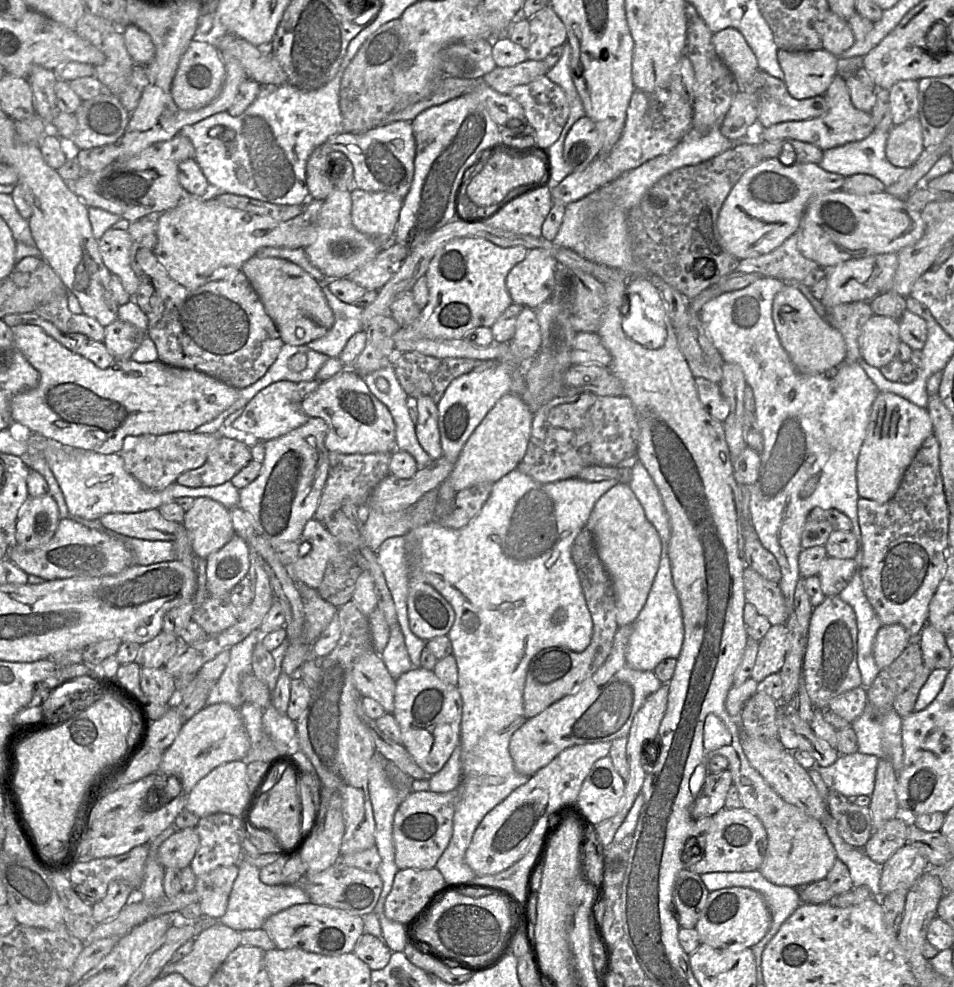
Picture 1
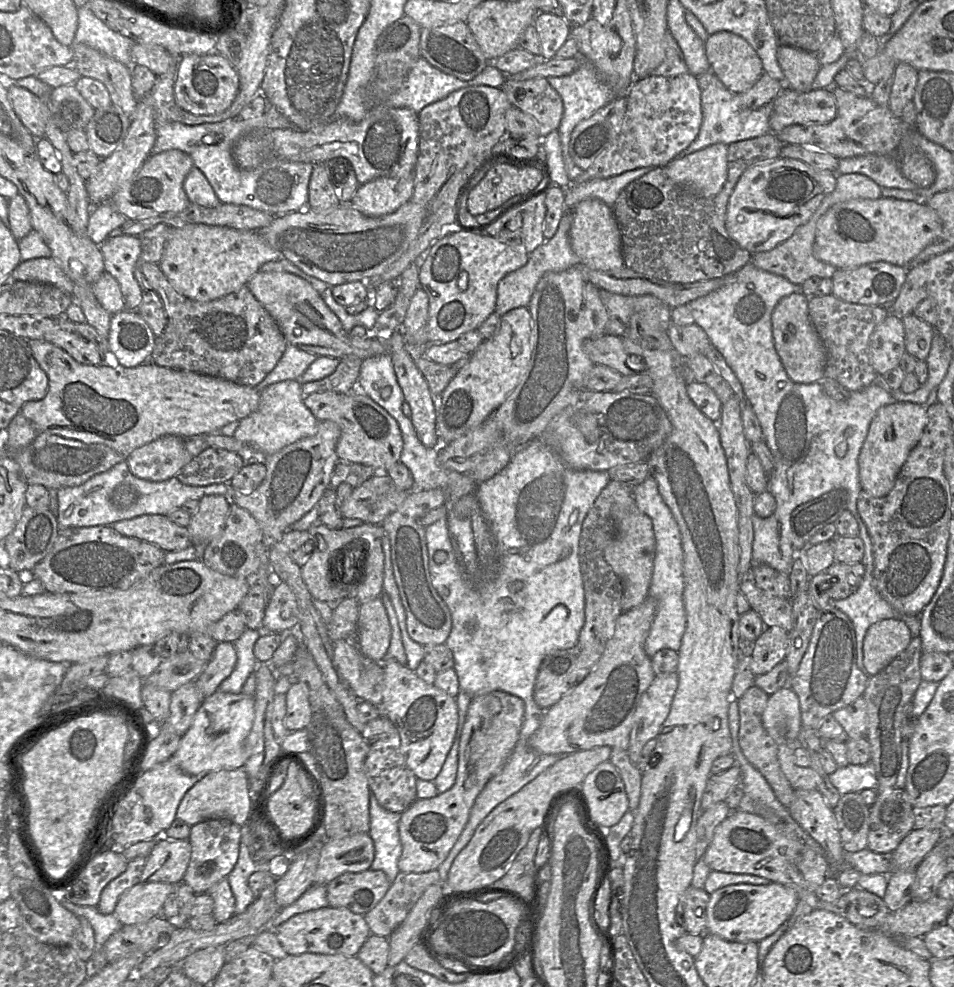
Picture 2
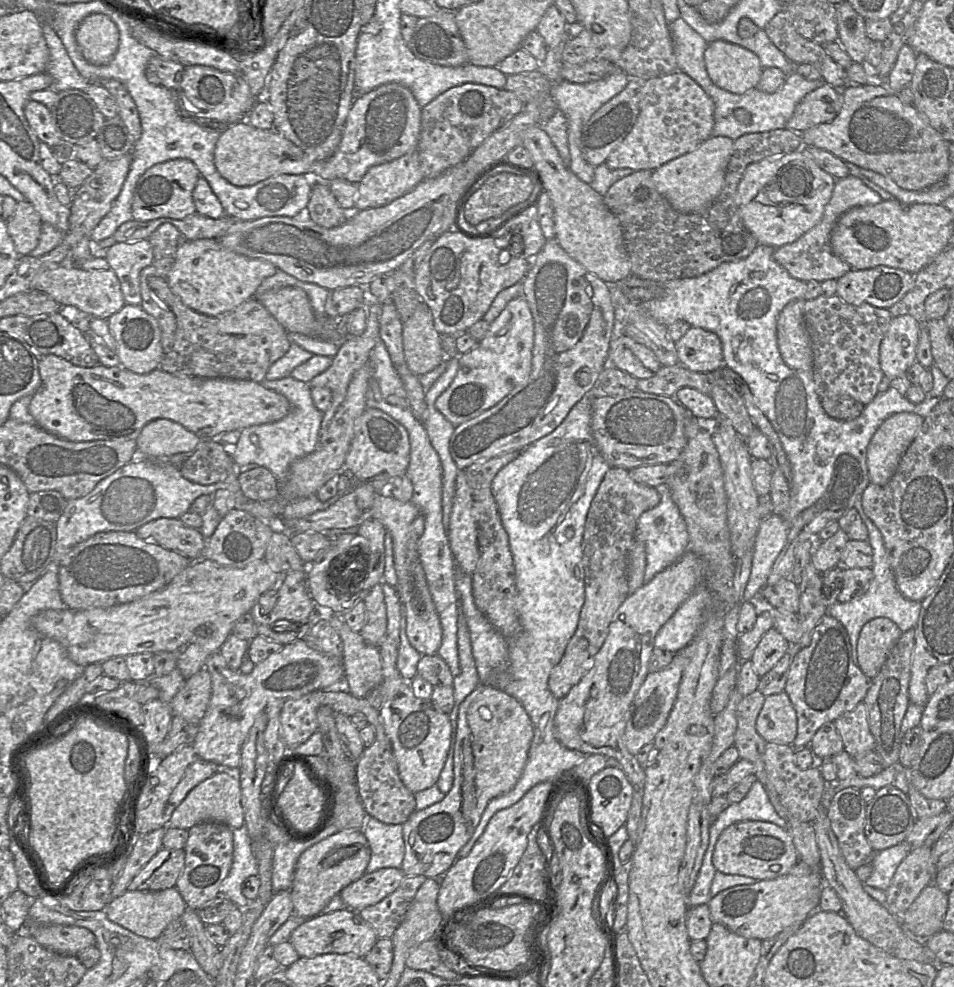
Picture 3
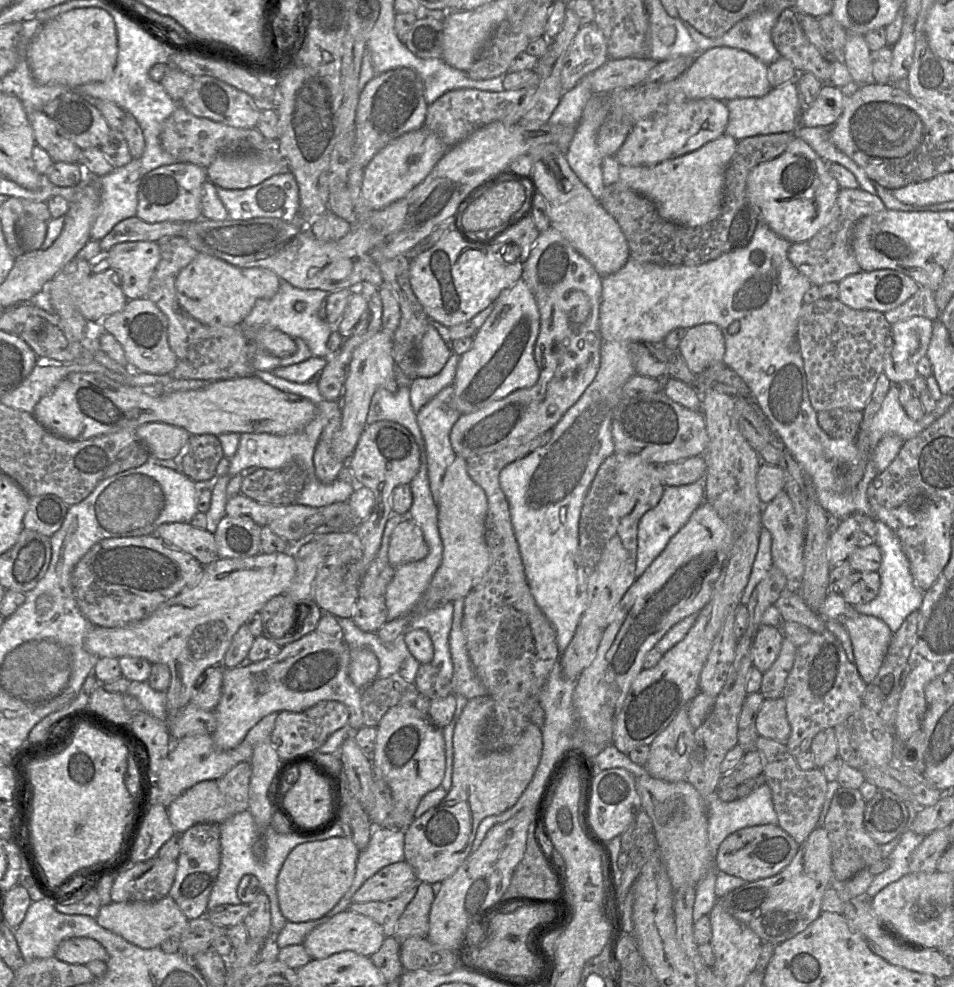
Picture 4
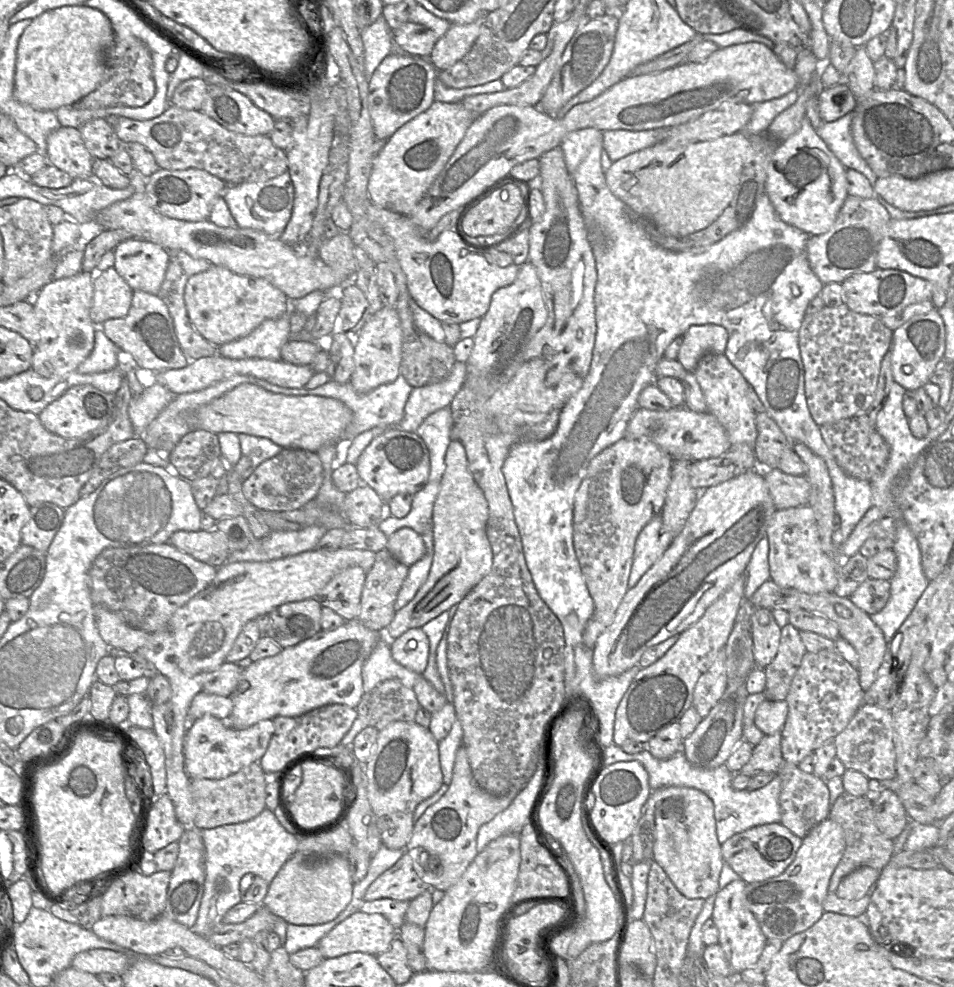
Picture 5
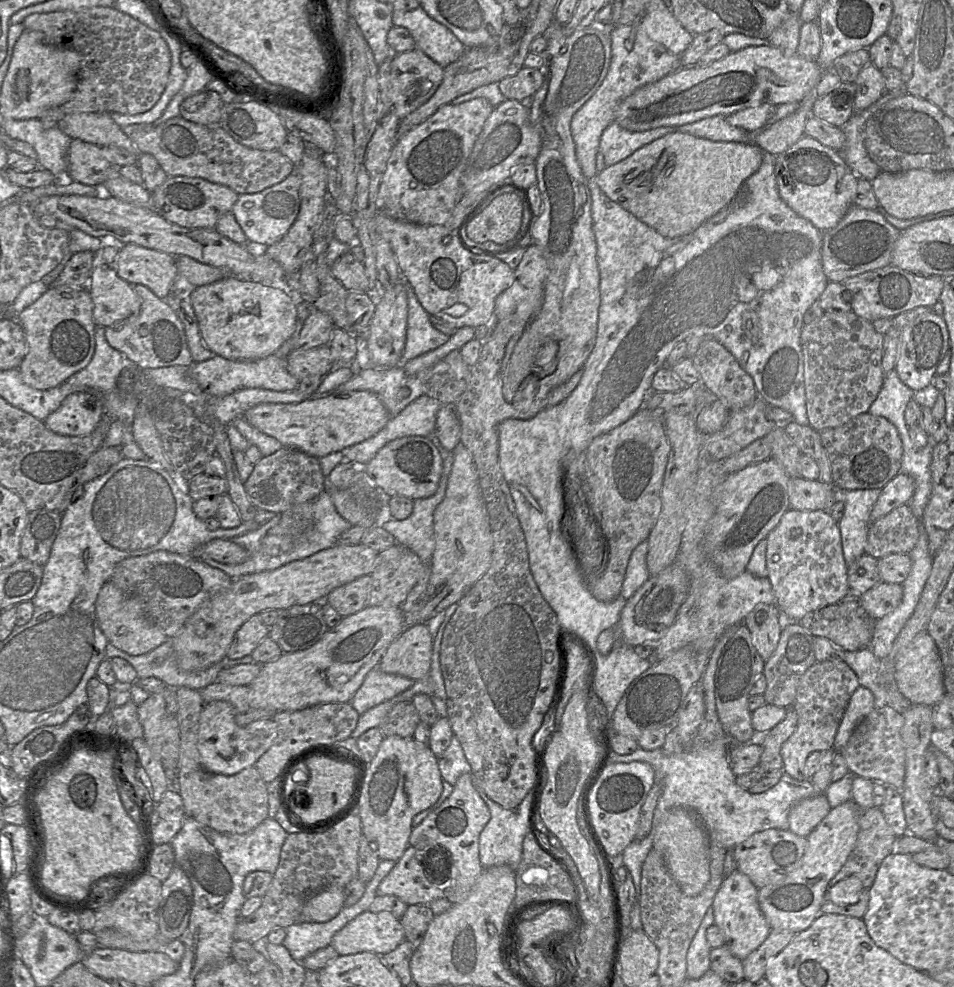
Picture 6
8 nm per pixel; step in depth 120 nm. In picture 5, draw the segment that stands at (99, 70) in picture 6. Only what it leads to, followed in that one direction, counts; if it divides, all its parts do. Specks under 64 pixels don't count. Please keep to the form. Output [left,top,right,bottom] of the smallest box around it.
[75,33,155,109]

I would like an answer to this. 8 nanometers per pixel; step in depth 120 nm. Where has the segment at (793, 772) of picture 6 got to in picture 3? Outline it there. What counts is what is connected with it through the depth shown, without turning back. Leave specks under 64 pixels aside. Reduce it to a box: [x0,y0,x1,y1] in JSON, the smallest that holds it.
[784,613,872,749]

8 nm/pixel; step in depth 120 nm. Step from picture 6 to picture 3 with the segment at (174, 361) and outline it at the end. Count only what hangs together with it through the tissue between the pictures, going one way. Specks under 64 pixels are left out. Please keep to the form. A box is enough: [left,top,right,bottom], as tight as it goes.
[106,303,164,374]

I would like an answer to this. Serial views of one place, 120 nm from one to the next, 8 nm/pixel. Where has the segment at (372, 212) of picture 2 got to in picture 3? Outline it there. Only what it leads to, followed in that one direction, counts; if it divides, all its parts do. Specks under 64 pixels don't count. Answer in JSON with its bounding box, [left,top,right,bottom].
[357,151,424,210]

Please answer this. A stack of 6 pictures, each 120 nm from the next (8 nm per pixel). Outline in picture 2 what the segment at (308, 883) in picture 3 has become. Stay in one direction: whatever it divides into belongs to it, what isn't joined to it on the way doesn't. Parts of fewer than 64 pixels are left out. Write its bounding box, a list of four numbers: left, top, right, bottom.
[313,833,374,885]

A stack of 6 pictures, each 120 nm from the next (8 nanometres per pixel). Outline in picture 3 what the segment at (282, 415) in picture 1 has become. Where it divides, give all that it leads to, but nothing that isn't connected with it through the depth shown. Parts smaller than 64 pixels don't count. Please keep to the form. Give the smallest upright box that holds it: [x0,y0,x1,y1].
[232,376,324,485]

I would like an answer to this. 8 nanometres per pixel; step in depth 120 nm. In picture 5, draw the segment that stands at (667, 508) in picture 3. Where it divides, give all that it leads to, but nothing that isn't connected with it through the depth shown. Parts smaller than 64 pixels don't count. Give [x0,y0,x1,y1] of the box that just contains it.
[628,515,674,588]

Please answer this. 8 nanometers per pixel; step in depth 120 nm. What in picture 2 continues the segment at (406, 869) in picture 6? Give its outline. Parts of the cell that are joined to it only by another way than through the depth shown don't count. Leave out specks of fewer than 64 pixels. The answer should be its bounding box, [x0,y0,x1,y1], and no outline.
[326,870,391,915]

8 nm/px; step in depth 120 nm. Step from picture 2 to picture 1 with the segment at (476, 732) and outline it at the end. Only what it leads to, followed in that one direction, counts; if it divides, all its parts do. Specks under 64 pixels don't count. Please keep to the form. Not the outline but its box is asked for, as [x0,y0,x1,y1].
[393,787,458,870]

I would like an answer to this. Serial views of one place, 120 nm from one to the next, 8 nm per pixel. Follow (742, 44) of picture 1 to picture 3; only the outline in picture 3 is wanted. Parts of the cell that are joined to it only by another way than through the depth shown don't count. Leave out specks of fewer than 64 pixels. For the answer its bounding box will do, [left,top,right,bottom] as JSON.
[704,40,764,94]

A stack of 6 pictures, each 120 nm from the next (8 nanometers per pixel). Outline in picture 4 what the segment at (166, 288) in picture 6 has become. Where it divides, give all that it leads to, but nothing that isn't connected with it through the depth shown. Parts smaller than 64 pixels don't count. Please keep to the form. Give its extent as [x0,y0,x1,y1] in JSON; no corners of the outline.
[107,241,160,300]

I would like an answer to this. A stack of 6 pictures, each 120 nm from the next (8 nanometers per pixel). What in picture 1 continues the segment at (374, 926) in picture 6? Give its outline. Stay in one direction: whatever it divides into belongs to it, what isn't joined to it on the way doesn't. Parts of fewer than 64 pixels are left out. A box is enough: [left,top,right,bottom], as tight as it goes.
[262,904,365,956]

